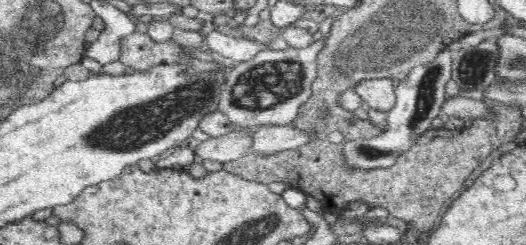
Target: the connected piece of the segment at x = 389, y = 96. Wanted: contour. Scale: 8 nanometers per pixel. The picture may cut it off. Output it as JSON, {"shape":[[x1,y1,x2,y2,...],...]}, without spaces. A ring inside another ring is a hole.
{"shape":[[372,78,363,80,353,86,355,92,361,96,367,109,388,111,395,105,395,88,391,78]]}

